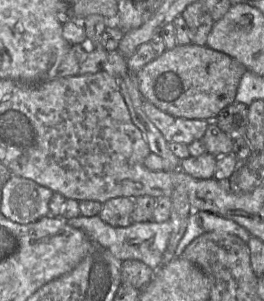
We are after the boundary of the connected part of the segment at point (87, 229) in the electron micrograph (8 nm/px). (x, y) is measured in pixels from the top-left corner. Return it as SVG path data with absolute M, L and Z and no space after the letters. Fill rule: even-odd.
M80 215L76 218L68 219L66 223L73 228L83 231L93 243L99 243L120 261L139 260L153 270L157 270L162 266L162 258L167 250L172 233L172 224L169 220L161 223L151 220L132 223L127 227L112 227L103 222L98 215L91 217Z

